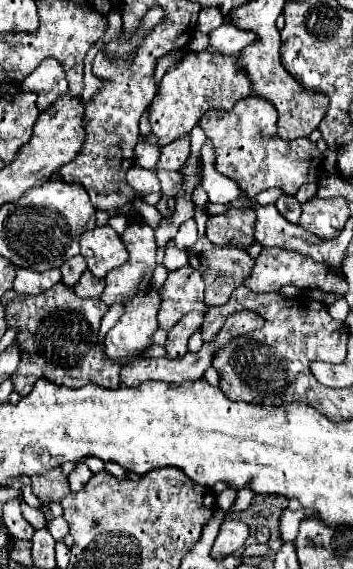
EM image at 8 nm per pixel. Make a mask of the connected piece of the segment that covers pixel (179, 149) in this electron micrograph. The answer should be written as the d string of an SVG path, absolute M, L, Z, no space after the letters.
M189 135L175 139L173 143L161 147L161 159L159 159L157 167L179 171L183 167L183 163L187 161L187 157L189 157Z

